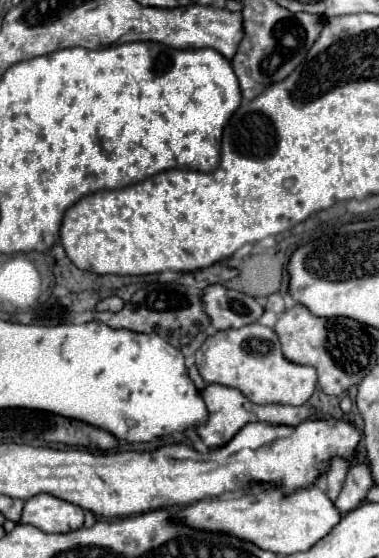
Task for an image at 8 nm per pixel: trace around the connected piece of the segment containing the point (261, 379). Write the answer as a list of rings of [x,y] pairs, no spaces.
[[[259,323],[209,335],[195,357],[197,369],[207,383],[235,387],[257,405],[305,405],[317,387],[317,371],[313,367],[287,361],[277,333]]]

